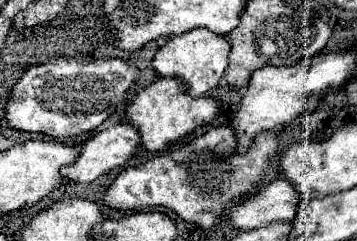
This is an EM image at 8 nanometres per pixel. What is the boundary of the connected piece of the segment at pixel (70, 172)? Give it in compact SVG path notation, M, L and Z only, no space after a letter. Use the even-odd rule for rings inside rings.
M119 123L107 127L83 145L75 163L63 167L61 177L75 183L91 183L111 169L123 165L133 155L137 145L139 135L133 125Z

